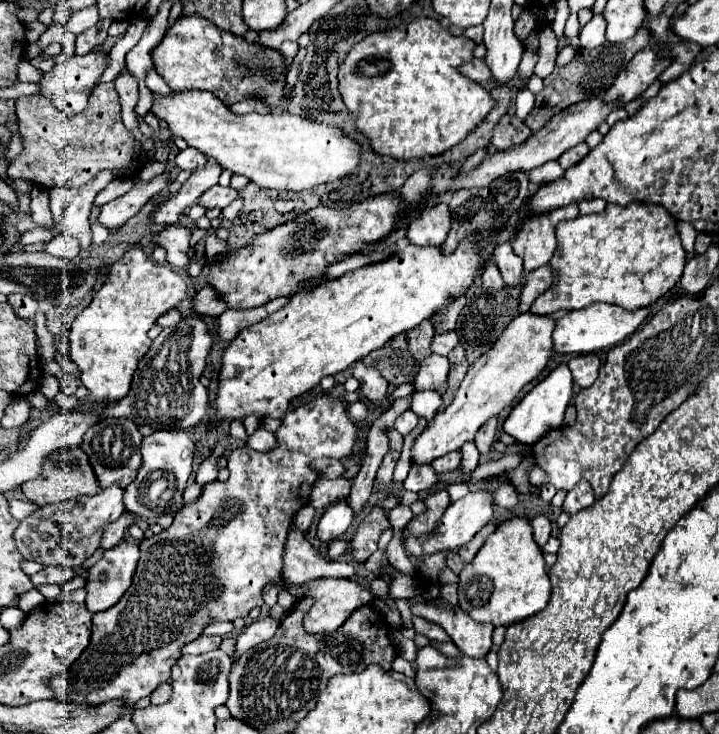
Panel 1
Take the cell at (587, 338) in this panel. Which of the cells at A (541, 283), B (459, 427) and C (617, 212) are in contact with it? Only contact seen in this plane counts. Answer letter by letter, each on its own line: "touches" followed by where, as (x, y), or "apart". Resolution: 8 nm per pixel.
A: apart
B: touches (552, 337)
C: touches (612, 303)

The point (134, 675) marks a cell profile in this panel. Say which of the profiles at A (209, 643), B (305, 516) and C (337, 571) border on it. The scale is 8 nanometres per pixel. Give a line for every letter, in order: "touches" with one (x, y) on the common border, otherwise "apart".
A: touches (188, 643)
B: touches (297, 512)
C: touches (310, 579)

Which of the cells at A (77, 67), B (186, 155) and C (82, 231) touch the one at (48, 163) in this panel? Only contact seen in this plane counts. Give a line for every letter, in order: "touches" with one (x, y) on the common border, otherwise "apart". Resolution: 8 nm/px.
A: touches (65, 112)
B: apart
C: touches (85, 183)

